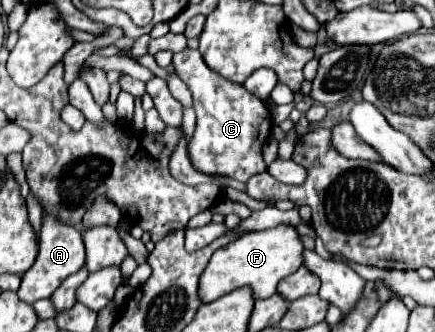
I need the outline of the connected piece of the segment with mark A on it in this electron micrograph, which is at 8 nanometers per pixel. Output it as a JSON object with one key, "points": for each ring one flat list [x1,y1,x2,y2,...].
{"points":[[43,216,43,228,39,236,39,254,35,264,25,272,17,294,27,304,33,304,41,298,49,298,67,276,79,272,79,268,83,266,85,266,85,246,83,246,81,232,75,230,73,226,65,226,57,222,53,216]]}

